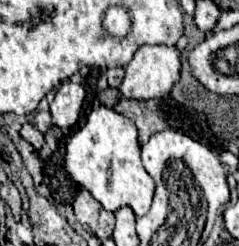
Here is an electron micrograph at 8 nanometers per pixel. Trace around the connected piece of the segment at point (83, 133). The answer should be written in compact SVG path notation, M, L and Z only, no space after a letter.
M98 106L86 118L86 124L78 128L68 140L64 166L72 180L102 204L104 210L116 212L122 206L130 206L136 216L144 216L150 210L154 196L154 180L140 162L138 130L132 120L114 112L112 108Z

